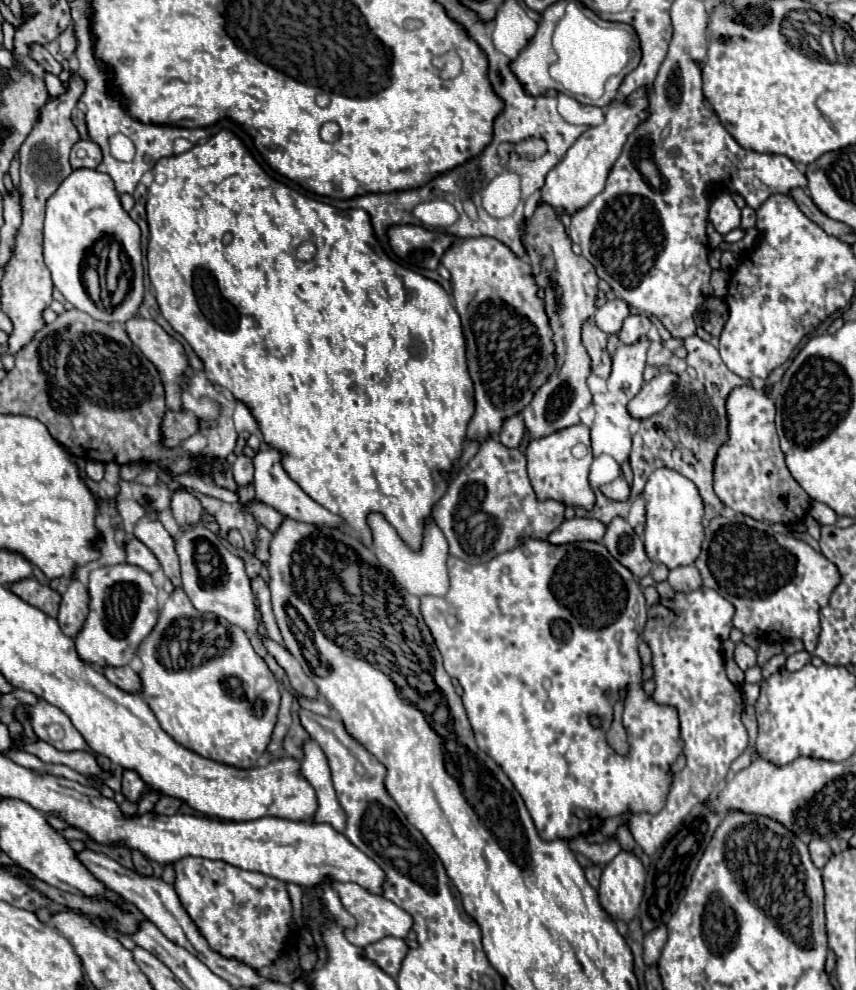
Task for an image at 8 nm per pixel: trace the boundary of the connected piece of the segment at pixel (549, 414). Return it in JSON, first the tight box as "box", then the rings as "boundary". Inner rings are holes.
{"box":[522,204,598,440],"boundary":[[[540,204],[532,220],[528,220],[524,230],[524,248],[530,256],[530,264],[540,288],[544,288],[546,314],[552,324],[558,368],[550,380],[534,394],[530,406],[522,410],[524,426],[532,440],[540,436],[550,436],[562,428],[580,424],[580,412],[592,406],[592,394],[588,390],[586,378],[590,376],[588,352],[582,344],[582,324],[594,316],[598,276],[592,264],[584,256],[576,256],[570,248],[570,240],[562,222],[556,218],[554,210],[546,204]]]}

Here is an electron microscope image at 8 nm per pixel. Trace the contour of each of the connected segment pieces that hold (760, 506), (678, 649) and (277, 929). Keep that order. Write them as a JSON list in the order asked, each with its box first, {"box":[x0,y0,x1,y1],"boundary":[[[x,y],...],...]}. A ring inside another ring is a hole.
[{"box":[714,384,812,524],"boundary":[[[750,384],[734,388],[726,400],[726,412],[728,412],[728,440],[720,446],[714,460],[714,492],[720,498],[720,502],[732,508],[734,512],[752,516],[754,520],[762,520],[770,524],[800,522],[808,514],[812,500],[786,468],[784,452],[780,450],[780,442],[774,428],[776,406],[770,392],[764,386],[754,388]]]},{"box":[628,586,748,856],"boundary":[[[706,586],[690,594],[676,594],[674,600],[660,598],[656,588],[644,588],[644,596],[648,602],[644,640],[652,650],[656,682],[654,700],[658,704],[672,704],[678,708],[684,756],[688,760],[682,774],[676,774],[672,782],[668,806],[654,816],[634,814],[628,820],[634,840],[648,856],[652,856],[652,852],[656,852],[656,848],[660,848],[668,838],[668,832],[672,832],[672,828],[676,828],[676,824],[680,824],[696,804],[702,804],[724,784],[730,764],[748,746],[748,734],[740,720],[744,710],[742,692],[728,680],[720,654],[722,642],[728,640],[732,630],[734,606]]]},{"box":[172,858,292,972],"boundary":[[[180,858],[178,862],[174,862],[174,872],[176,878],[172,886],[180,898],[180,904],[198,928],[200,936],[208,942],[214,952],[224,958],[240,960],[256,972],[264,966],[270,966],[280,954],[284,954],[292,934],[292,902],[282,880],[270,878],[266,874],[240,870],[222,860],[206,858]]]}]

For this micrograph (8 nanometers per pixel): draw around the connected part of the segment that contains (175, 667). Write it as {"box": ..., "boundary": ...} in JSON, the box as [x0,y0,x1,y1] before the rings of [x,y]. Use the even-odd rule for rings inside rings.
{"box":[134,514,280,768],"boundary":[[[146,514],[134,526],[134,536],[144,542],[154,556],[158,558],[164,574],[178,586],[160,612],[158,624],[154,626],[152,634],[142,642],[138,656],[142,658],[144,670],[140,674],[142,692],[140,696],[148,702],[152,712],[156,714],[160,726],[182,746],[194,750],[196,754],[236,766],[236,768],[254,768],[258,758],[266,752],[270,744],[272,730],[276,726],[276,716],[280,708],[280,682],[270,672],[266,662],[254,652],[246,632],[226,622],[226,628],[208,612],[200,612],[192,608],[188,596],[184,596],[180,588],[180,560],[174,550],[172,536],[164,530],[158,518],[150,518]]]}

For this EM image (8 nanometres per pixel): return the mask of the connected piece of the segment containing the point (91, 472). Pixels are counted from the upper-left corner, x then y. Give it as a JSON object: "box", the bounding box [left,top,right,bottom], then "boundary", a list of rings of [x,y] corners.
{"box":[85,460,105,482],"boundary":[[[88,460],[85,466],[85,471],[90,479],[100,482],[104,477],[105,466],[103,463],[96,462],[95,460]]]}

